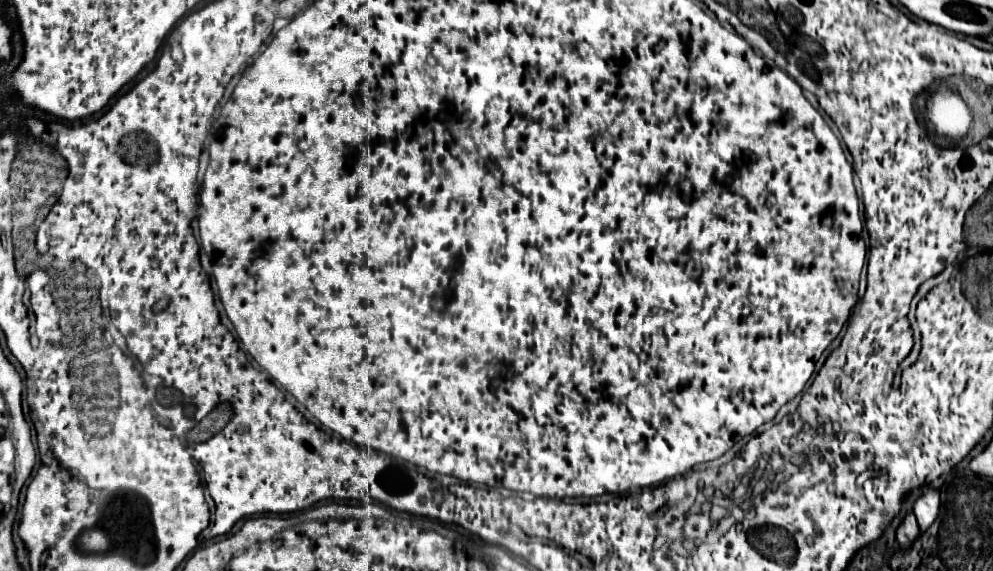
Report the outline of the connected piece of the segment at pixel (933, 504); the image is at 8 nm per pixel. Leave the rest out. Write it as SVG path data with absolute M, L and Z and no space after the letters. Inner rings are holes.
M926 490L916 500L916 506L914 506L914 514L916 514L916 520L918 520L920 532L926 532L934 524L934 520L938 518L938 512L940 512L938 492L936 490Z

